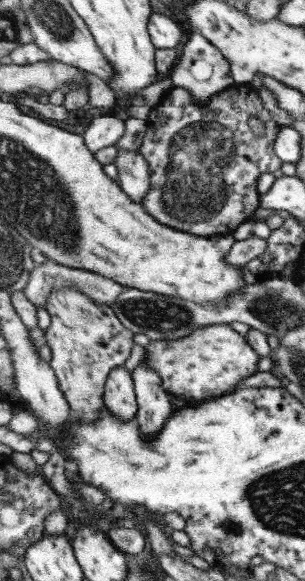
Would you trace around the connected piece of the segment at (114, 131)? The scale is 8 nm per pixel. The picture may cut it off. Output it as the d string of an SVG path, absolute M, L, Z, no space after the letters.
M104 112L93 119L84 132L86 144L95 153L107 146L116 145L126 131L126 118L111 112Z

